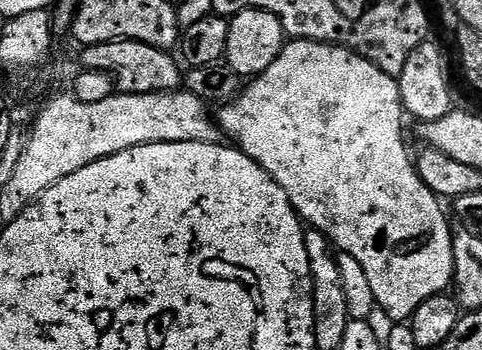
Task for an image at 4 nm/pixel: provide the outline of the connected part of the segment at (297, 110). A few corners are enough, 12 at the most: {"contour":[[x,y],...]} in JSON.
{"contour":[[283,43],[221,135],[406,322],[454,233],[397,79]]}

